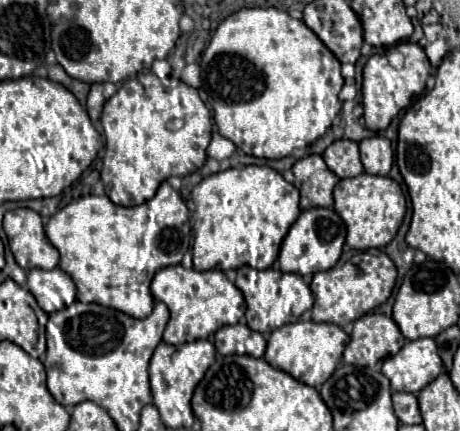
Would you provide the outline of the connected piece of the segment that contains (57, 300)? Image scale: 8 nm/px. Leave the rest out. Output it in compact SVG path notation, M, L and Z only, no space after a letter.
M54 267L50 271L30 269L26 287L46 313L58 311L76 301L74 281L60 267Z

